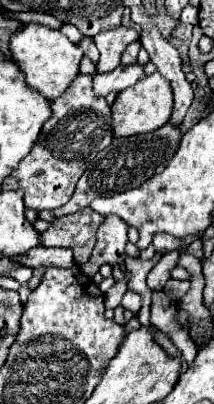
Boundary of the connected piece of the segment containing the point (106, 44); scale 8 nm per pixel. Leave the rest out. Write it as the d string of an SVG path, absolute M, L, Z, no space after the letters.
M118 27L116 31L102 31L94 37L94 43L100 51L100 59L96 63L96 73L110 73L120 65L120 57L124 49L138 41L140 33L132 27Z

